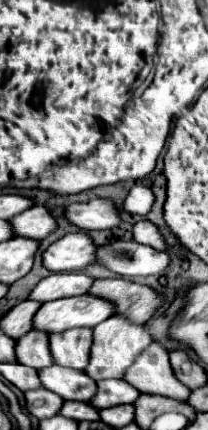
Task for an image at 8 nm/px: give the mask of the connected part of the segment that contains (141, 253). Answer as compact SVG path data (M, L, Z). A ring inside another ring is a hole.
M116 240L110 246L98 246L98 262L120 276L162 274L170 266L170 256L152 246Z

